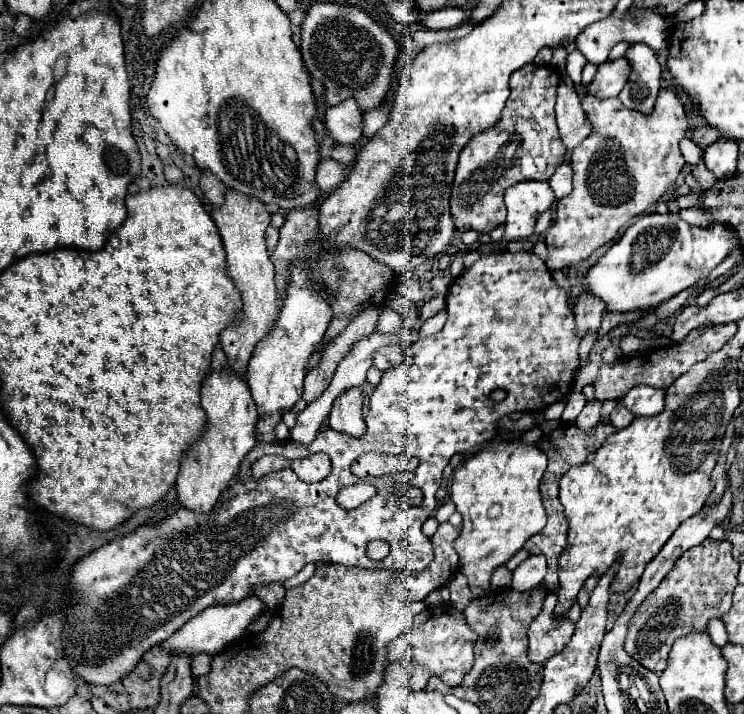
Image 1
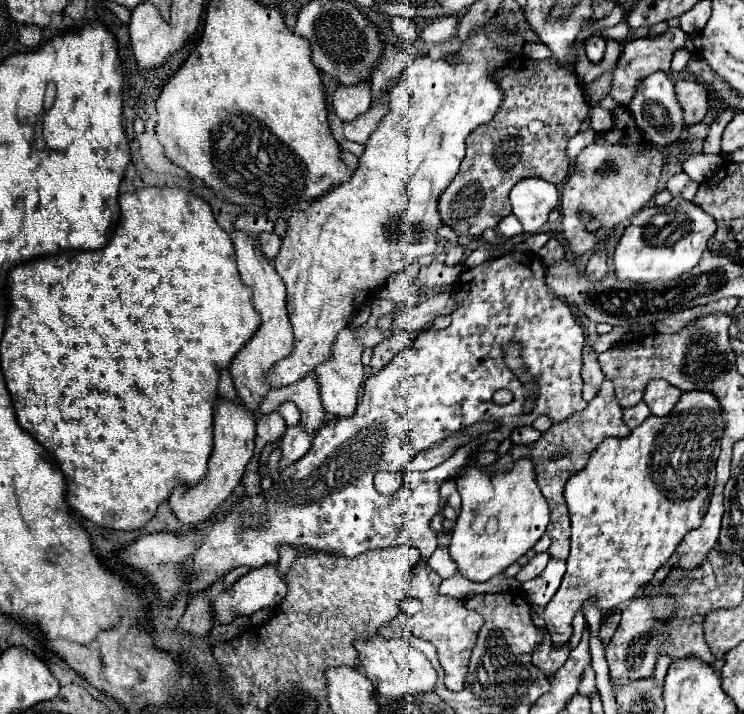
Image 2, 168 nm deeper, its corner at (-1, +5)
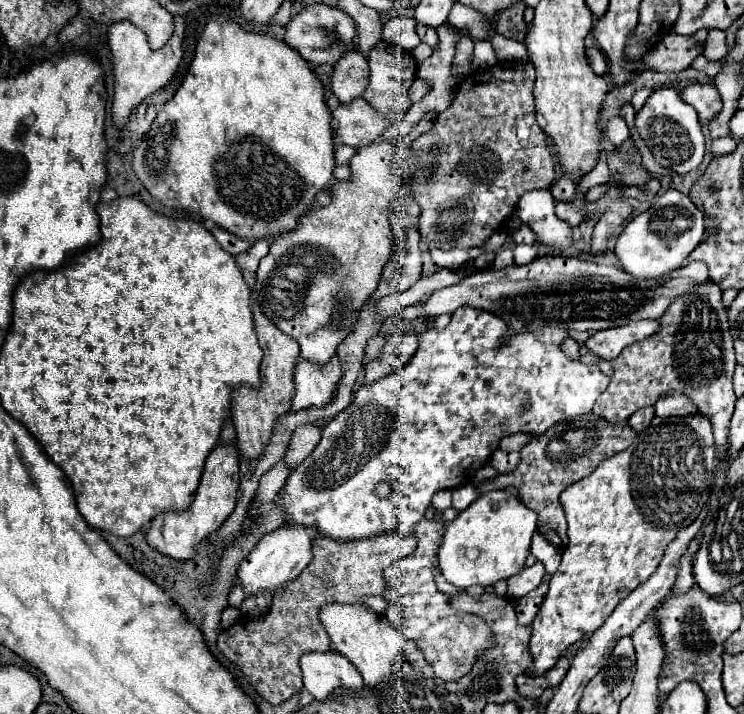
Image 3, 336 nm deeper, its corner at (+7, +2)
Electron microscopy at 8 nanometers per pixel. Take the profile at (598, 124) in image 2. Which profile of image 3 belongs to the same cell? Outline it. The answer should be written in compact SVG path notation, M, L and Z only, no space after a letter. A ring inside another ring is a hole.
M611 117L611 119L605 123L603 135L605 135L605 139L607 139L609 143L613 143L613 145L617 147L617 145L621 145L621 143L631 135L631 131L629 131L627 123L625 123L621 117Z

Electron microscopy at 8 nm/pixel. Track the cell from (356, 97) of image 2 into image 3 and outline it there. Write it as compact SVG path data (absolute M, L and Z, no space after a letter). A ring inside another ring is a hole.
M349 51L333 67L331 87L339 103L349 103L363 95L369 83L369 65L359 51Z

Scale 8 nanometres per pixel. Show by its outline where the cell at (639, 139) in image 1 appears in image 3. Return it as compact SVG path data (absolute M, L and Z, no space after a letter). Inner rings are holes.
M691 83L681 91L681 99L695 107L699 121L711 121L721 111L721 97L713 85Z

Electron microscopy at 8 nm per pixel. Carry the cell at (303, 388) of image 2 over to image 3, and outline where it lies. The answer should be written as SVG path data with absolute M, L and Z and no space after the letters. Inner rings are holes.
M305 423L303 427L295 427L295 431L291 435L291 443L287 447L287 453L283 457L287 461L287 465L291 469L297 467L315 449L319 439L321 439L321 429L319 427L309 425L309 423Z

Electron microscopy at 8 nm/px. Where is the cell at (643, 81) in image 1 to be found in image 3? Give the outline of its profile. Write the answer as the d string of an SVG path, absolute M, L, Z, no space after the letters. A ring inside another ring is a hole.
M659 87L655 89L641 111L635 117L635 131L645 141L645 145L651 149L655 161L667 169L673 169L679 175L697 171L703 155L705 155L705 141L701 133L701 125L697 119L697 113L691 105L687 105L675 89L671 87Z

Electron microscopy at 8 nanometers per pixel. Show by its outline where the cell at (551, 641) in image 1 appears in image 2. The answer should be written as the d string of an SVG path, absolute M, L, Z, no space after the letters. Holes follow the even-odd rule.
M545 632L543 644L533 652L533 664L551 680L555 676L555 672L561 668L561 664L567 660L569 650L571 650L569 644L565 644L563 648L553 648L553 644Z

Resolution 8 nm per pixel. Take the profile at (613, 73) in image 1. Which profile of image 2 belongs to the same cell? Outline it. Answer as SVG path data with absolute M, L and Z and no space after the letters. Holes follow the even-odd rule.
M667 28L663 34L659 34L657 38L639 38L639 40L631 40L627 42L625 46L625 52L623 56L619 58L619 64L617 64L617 70L615 70L615 78L613 78L613 88L611 88L611 96L627 106L633 96L635 96L635 90L639 86L639 80L645 80L649 74L657 72L657 70L663 70L663 72L669 72L671 68L671 60L673 60L673 54L685 46L685 38L687 34L681 30L681 28Z

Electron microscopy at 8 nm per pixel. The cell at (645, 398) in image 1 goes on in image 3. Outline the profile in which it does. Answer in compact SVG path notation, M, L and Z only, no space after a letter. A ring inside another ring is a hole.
M673 391L671 395L661 395L655 403L655 415L657 417L675 417L675 415L691 415L699 409L683 395Z

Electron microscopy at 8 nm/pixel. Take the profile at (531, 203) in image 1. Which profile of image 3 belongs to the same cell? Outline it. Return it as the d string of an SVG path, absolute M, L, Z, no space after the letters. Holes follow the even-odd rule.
M539 189L539 191L527 191L527 195L523 195L517 203L517 215L519 219L531 227L535 233L537 233L537 241L541 244L534 244L531 246L518 246L513 250L514 264L518 266L524 266L533 261L536 257L542 255L563 255L565 249L571 245L571 227L561 221L557 215L555 215L555 199L551 195L551 191L547 189Z

